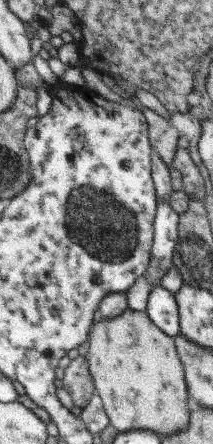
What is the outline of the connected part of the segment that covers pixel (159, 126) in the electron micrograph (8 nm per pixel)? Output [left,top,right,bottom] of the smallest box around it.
[142,107,178,167]

